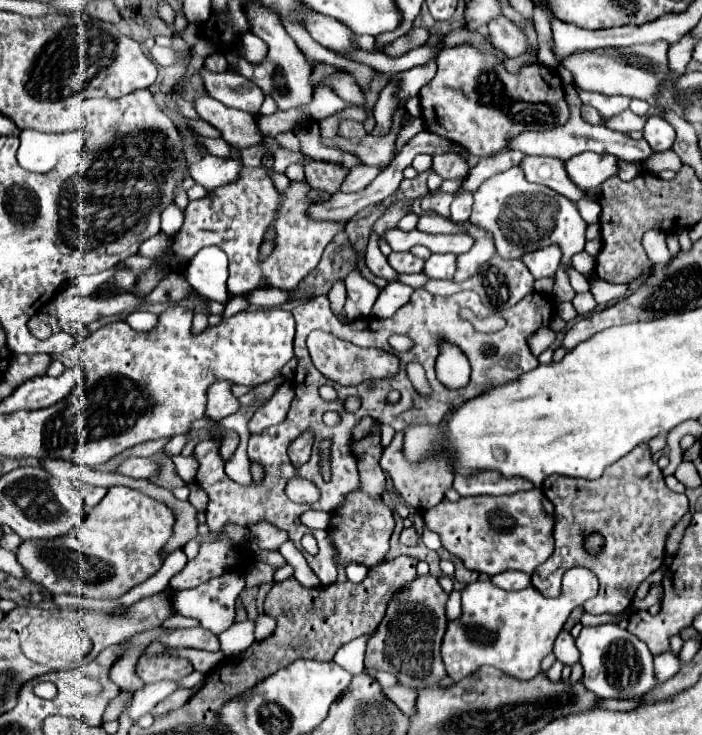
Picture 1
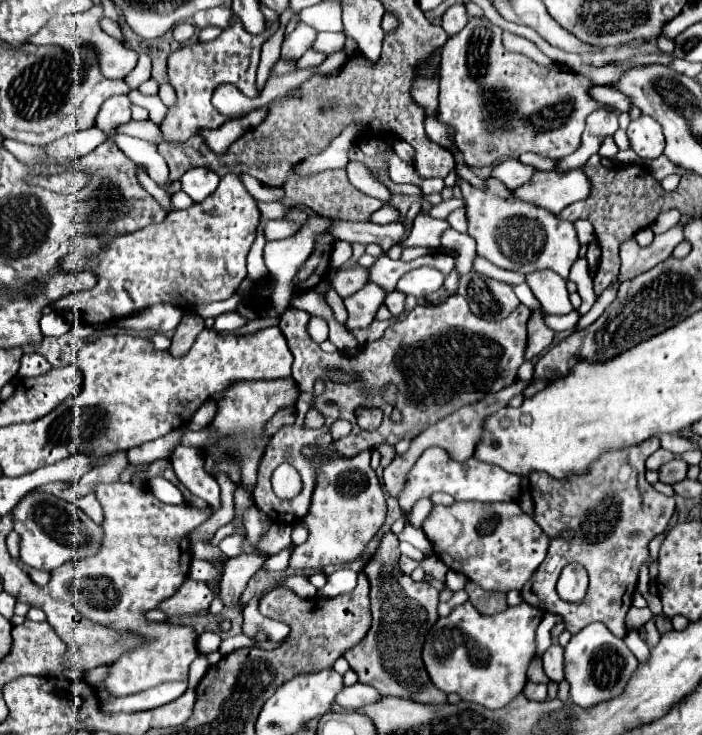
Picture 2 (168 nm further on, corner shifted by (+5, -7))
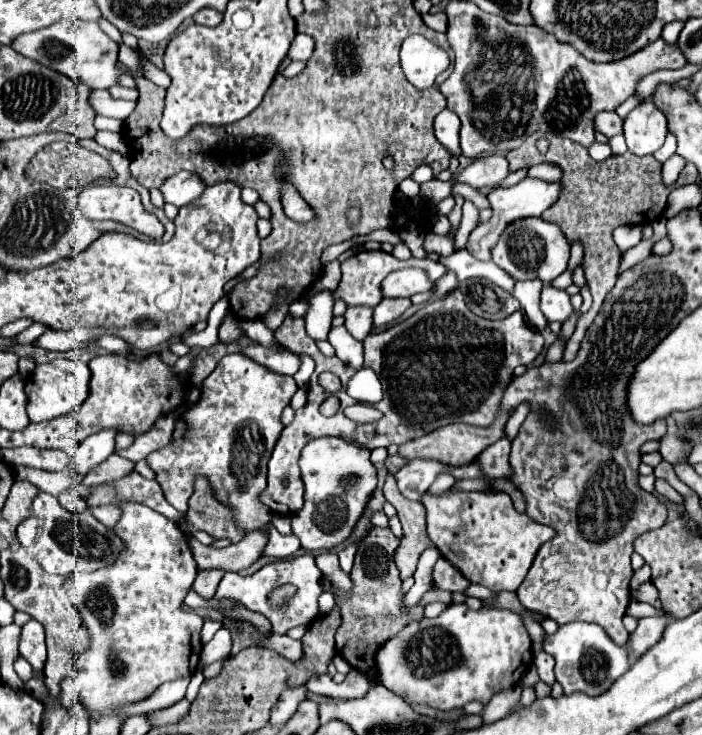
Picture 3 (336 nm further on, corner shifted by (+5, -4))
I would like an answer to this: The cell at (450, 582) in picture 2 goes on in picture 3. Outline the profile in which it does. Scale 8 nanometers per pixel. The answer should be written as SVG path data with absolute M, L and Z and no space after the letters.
M471 583L468 586L464 594L466 594L466 596L468 597L475 597L478 599L486 599L494 597L494 593L492 591L490 591L489 589L480 584L473 584L473 583Z

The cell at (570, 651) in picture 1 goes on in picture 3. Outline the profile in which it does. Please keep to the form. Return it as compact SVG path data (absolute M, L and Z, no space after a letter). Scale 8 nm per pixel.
M536 652L534 654L534 664L536 664L536 668L538 668L538 676L540 676L540 680L544 680L546 684L554 684L554 658L550 656L550 654L546 654L546 652Z

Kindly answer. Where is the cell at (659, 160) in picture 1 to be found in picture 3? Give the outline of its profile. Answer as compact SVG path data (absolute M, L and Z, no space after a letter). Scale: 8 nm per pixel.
M674 154L670 160L666 160L664 166L662 166L662 182L666 182L668 186L674 184L674 182L678 180L684 164L686 164L686 162L684 162L682 158L678 158L676 154Z

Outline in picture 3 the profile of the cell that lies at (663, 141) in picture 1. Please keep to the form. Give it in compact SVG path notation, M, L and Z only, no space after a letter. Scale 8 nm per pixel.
M652 100L640 102L624 120L624 138L636 156L654 154L664 144L666 134L666 116Z

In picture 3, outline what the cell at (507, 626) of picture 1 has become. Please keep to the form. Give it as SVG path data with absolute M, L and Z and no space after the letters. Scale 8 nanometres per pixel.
M450 604L438 618L422 618L418 624L408 624L398 636L382 644L376 654L378 680L410 702L424 702L438 710L462 708L466 702L478 700L488 704L490 698L518 684L520 674L532 664L532 642L522 618L510 610L470 610L466 604Z

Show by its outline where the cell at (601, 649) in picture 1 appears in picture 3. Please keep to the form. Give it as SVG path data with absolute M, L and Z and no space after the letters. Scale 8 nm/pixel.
M570 622L560 626L556 634L546 636L544 650L556 660L556 680L562 684L564 694L572 694L572 692L586 692L588 696L604 694L630 668L630 658L626 656L626 648L614 644L614 640L606 636L606 630L602 626L590 624L590 622Z

